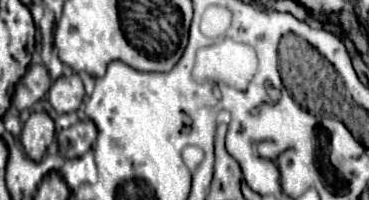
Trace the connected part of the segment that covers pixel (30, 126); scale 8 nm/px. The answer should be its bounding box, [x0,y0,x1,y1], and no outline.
[20,112,54,160]

